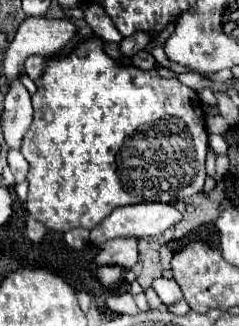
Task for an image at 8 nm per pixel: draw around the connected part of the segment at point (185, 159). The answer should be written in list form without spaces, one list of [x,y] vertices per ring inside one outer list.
[[[100,38],[82,40],[68,54],[56,54],[56,56],[48,58],[44,62],[42,76],[36,78],[34,84],[38,88],[36,94],[32,96],[34,122],[32,122],[30,130],[26,132],[26,136],[22,140],[20,152],[24,154],[24,158],[30,164],[30,170],[28,170],[30,192],[28,192],[26,208],[28,208],[30,216],[34,220],[42,222],[46,228],[50,228],[54,232],[68,232],[72,228],[88,228],[90,230],[92,226],[102,222],[102,218],[106,218],[118,206],[144,204],[144,202],[146,204],[148,202],[172,202],[172,200],[184,200],[184,198],[190,198],[190,196],[202,192],[204,178],[206,178],[204,156],[206,156],[206,150],[208,150],[208,132],[206,132],[206,124],[204,124],[202,104],[198,100],[196,90],[184,86],[176,78],[170,78],[170,80],[160,78],[154,70],[140,70],[136,66],[122,66],[122,64],[118,64],[116,60],[112,60],[104,52]]]

